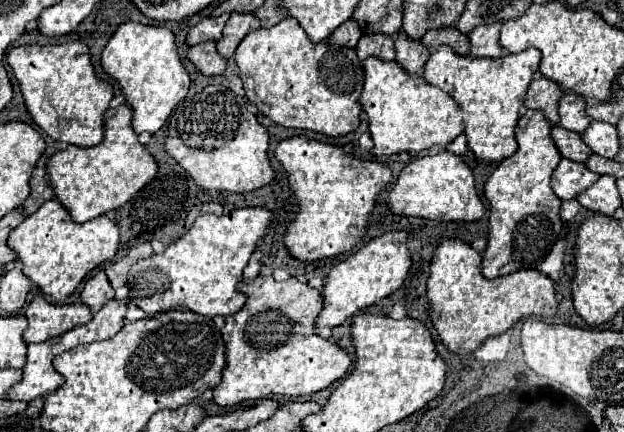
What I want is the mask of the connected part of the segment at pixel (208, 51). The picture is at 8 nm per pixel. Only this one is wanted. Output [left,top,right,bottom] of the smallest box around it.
[188,40,228,76]

